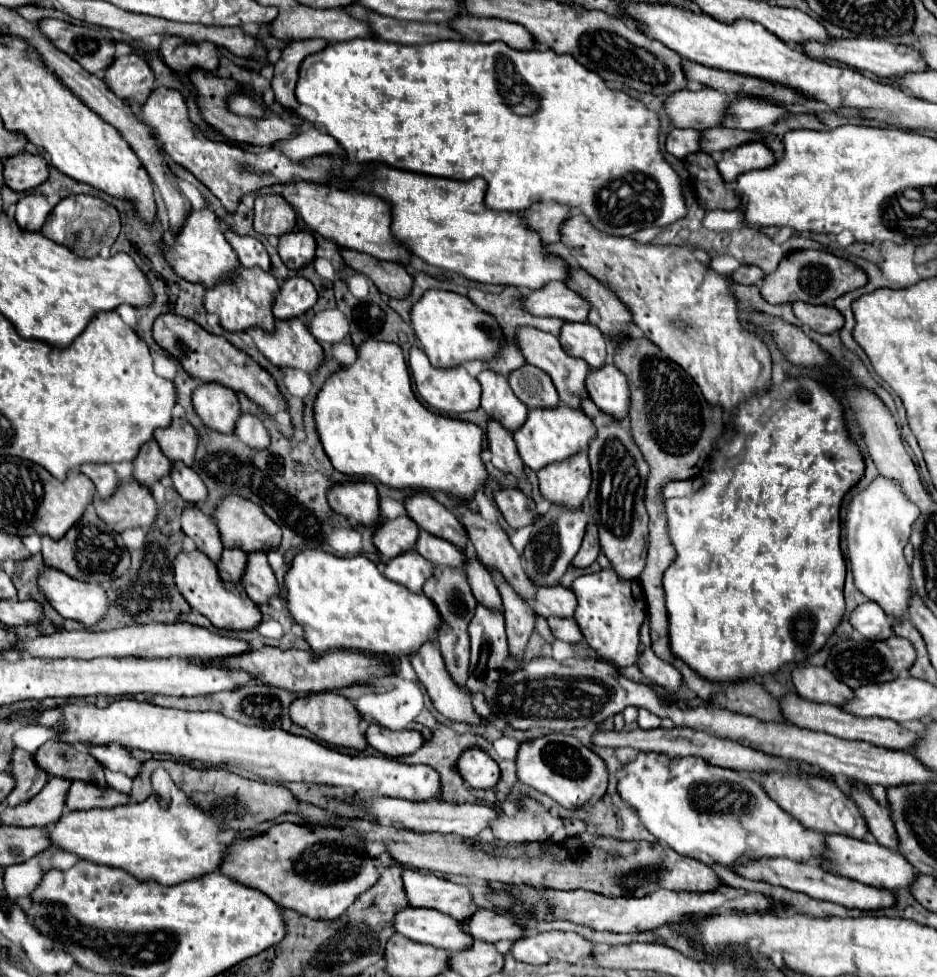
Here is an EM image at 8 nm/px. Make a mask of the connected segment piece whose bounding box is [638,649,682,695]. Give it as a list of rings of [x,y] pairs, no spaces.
[[[646,649],[640,659],[638,659],[638,667],[640,671],[658,687],[666,689],[668,693],[676,695],[680,691],[682,685],[682,675],[676,671],[676,667],[672,667],[670,663],[664,663],[662,659],[658,659],[654,655],[654,651]]]

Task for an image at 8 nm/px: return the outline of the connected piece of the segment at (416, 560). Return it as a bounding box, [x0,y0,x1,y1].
[386,551,434,593]

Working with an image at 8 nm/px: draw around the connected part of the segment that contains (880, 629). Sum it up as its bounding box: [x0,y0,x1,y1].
[850,601,894,641]

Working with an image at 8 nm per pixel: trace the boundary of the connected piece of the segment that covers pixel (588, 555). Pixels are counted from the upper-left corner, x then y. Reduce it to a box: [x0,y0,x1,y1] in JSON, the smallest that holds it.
[572,523,600,567]

